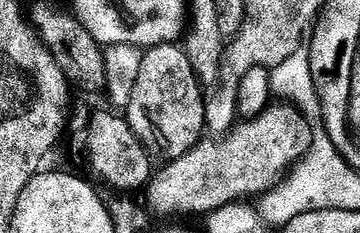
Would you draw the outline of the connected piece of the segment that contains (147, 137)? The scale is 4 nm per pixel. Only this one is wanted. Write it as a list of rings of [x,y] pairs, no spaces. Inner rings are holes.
[[[178,43],[148,48],[142,58],[140,77],[125,109],[126,122],[146,149],[156,148],[166,158],[185,155],[205,136],[203,123],[207,120],[207,108],[203,105],[199,76]]]

